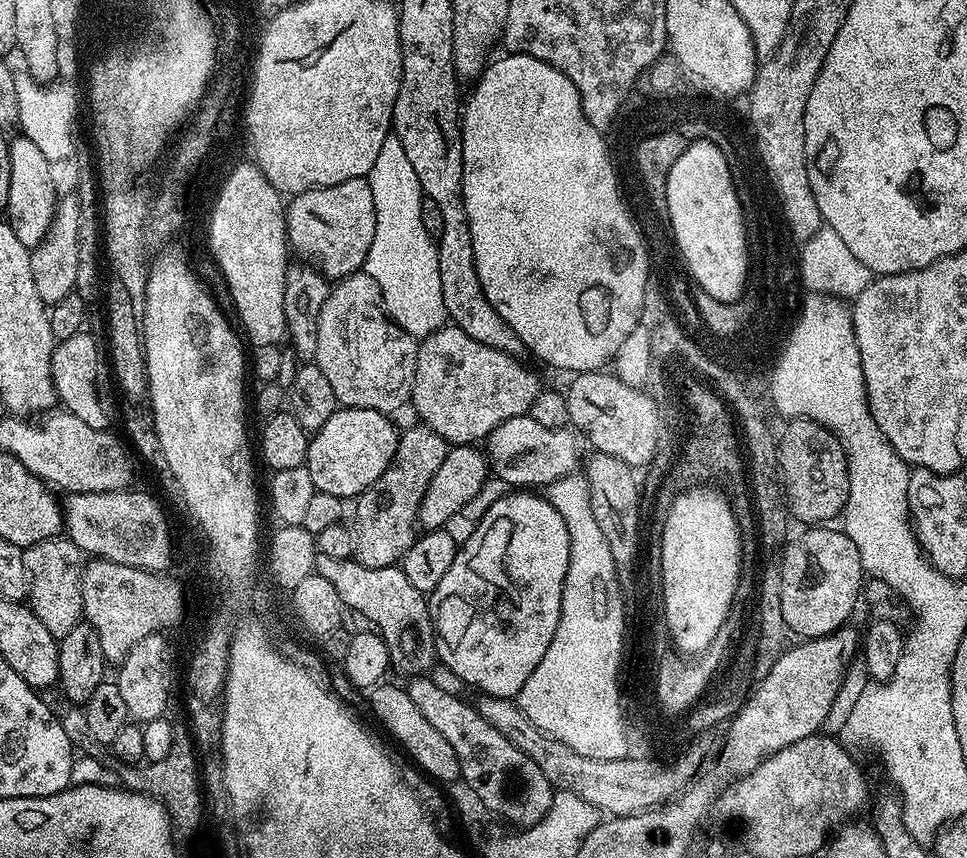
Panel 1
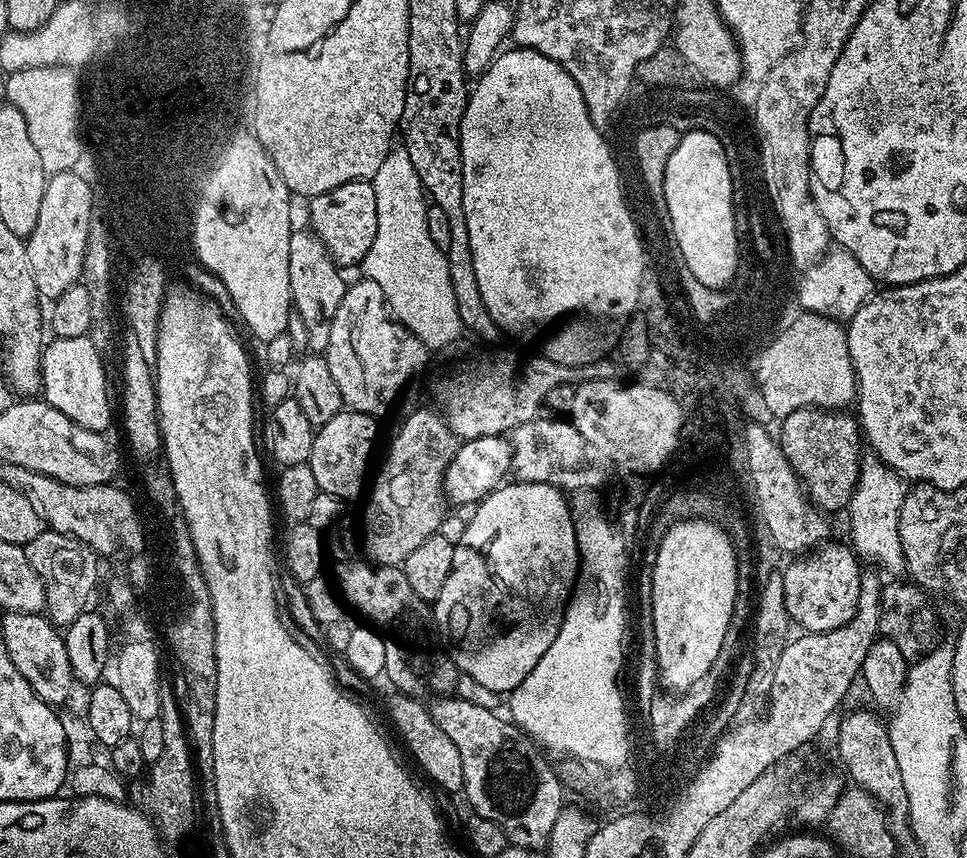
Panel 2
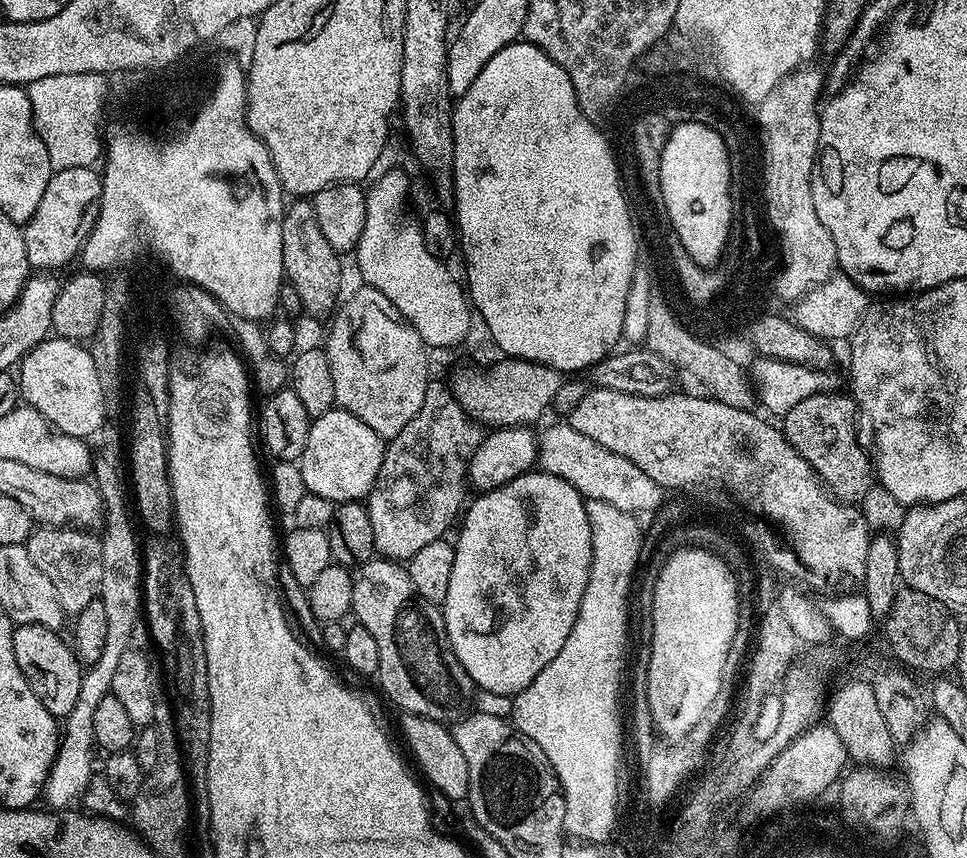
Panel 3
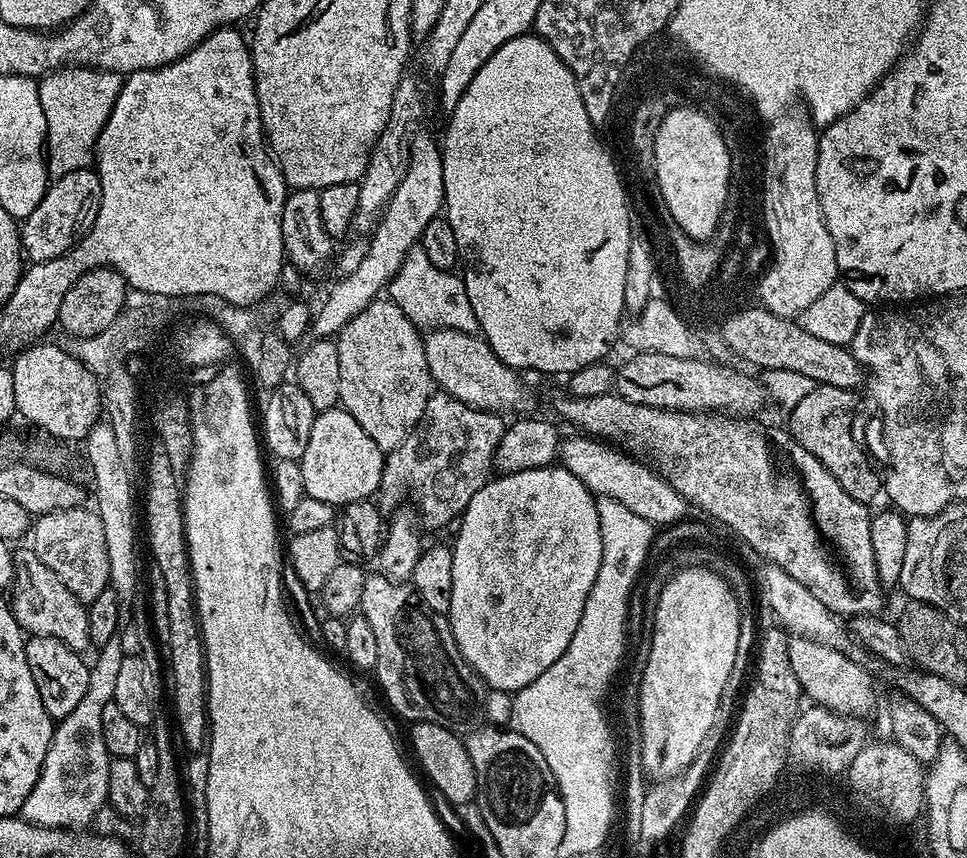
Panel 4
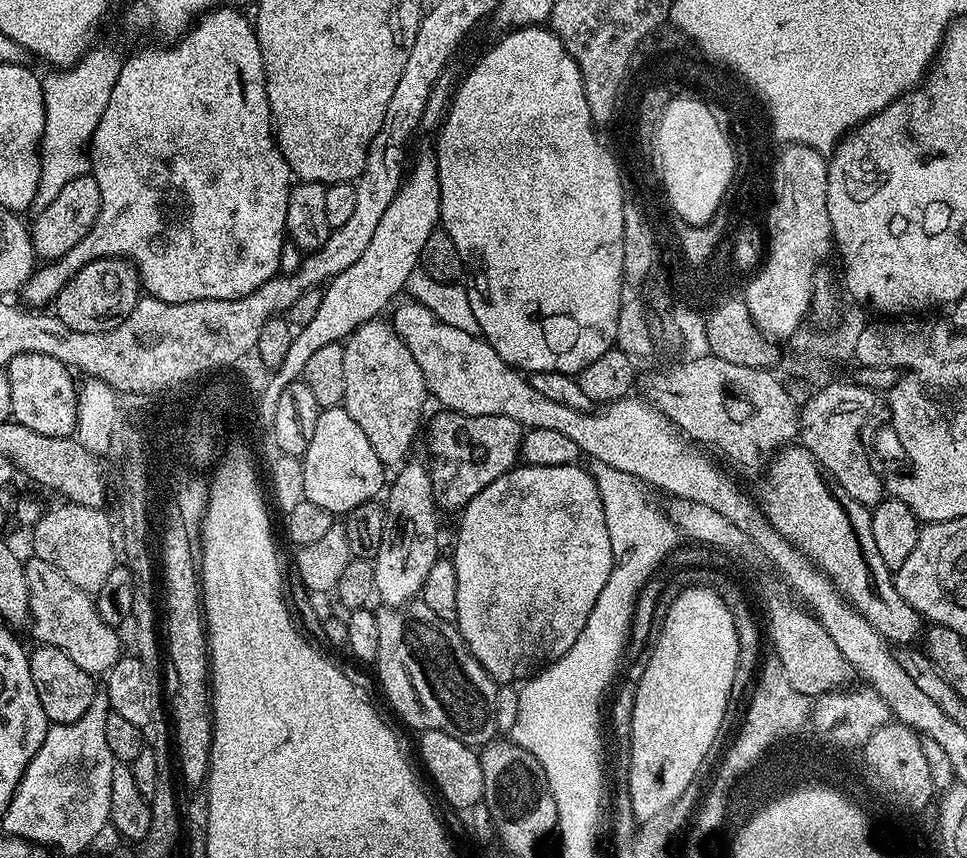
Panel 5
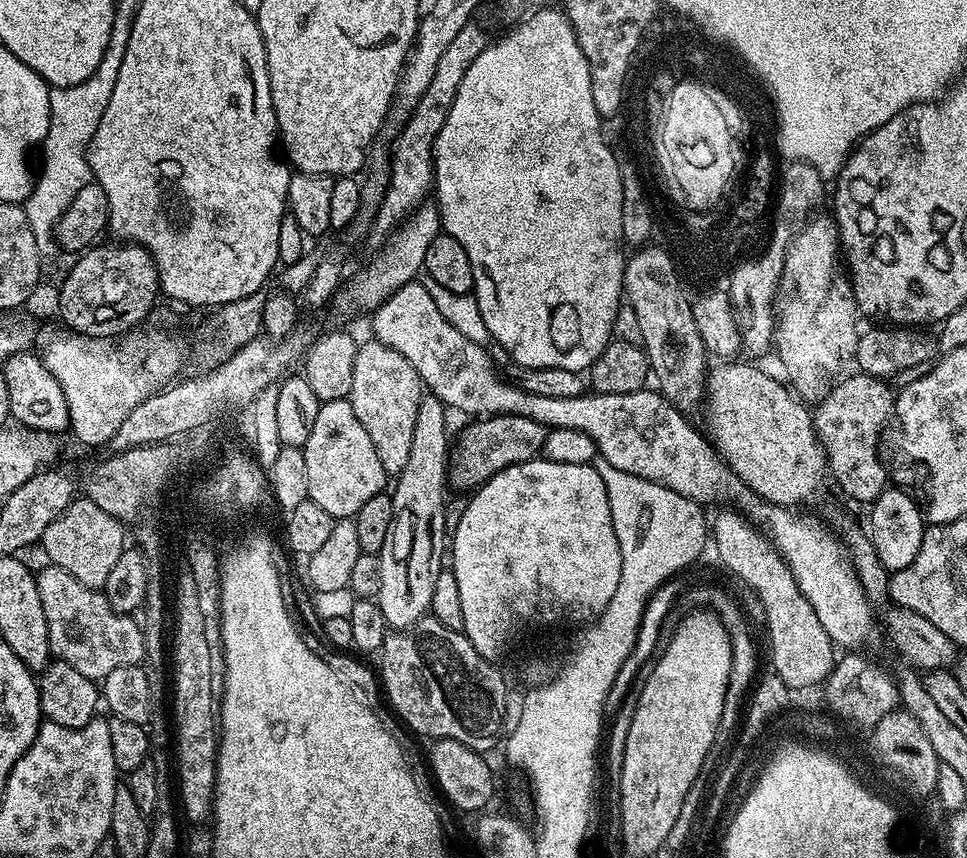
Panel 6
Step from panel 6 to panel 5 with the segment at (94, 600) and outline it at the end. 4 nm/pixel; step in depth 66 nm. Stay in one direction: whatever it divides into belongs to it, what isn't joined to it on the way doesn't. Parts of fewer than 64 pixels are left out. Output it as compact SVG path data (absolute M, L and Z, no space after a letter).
M29 559L24 565L26 587L30 590L30 629L41 645L62 650L82 670L91 674L107 673L122 655L120 636L113 625L102 622L95 599L89 593L78 590L62 570L50 566L50 562Z

